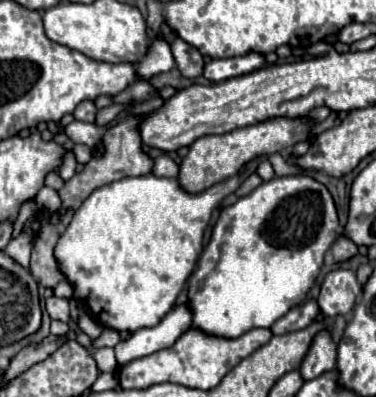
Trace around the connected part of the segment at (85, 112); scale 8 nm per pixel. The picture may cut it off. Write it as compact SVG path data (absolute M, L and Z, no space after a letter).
M81 102L77 108L75 108L75 112L73 112L73 116L75 116L75 120L81 120L81 122L95 122L95 114L97 114L97 108L95 108L95 104L93 102Z

